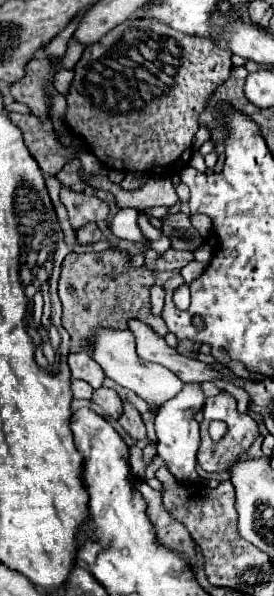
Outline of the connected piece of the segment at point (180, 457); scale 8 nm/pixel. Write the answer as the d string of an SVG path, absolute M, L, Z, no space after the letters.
M188 382L184 388L168 400L156 414L156 436L158 436L158 456L168 462L168 470L186 484L194 484L200 480L196 472L196 452L200 446L200 434L198 434L198 422L194 420L194 414L204 408L206 396L198 382Z

